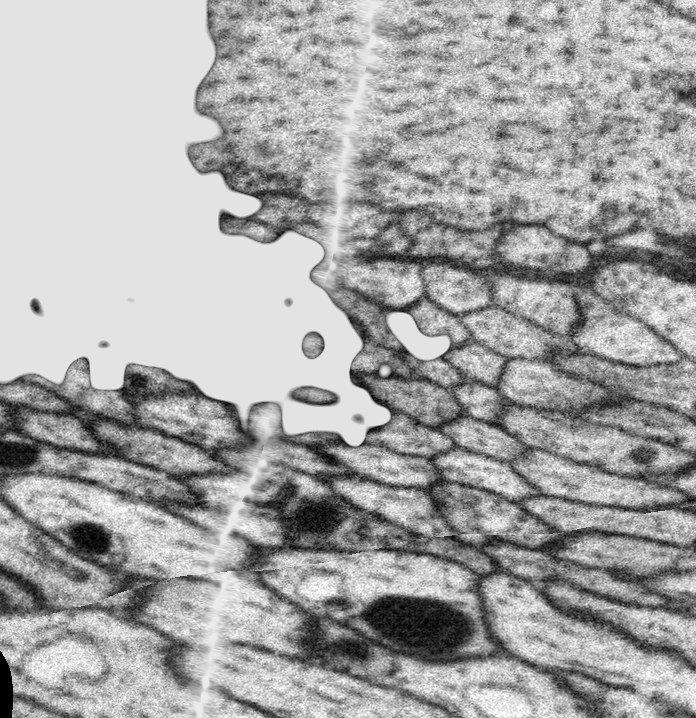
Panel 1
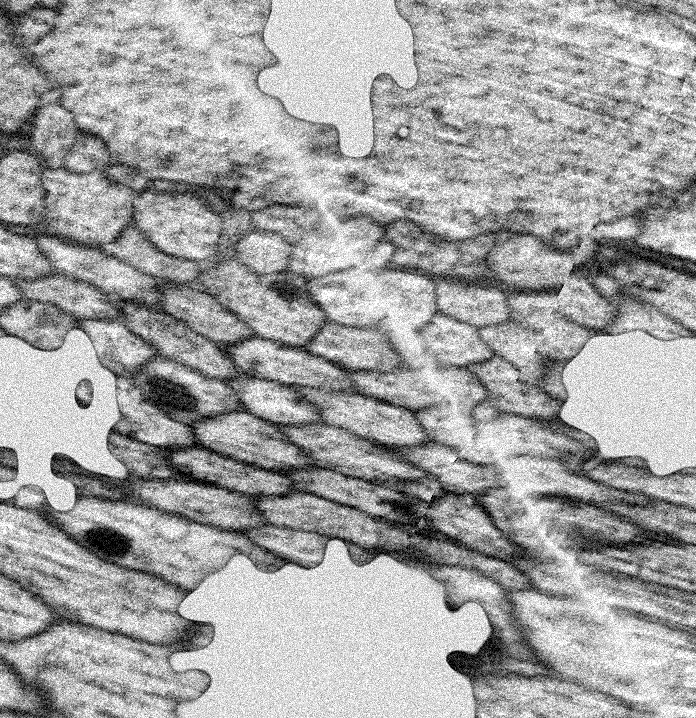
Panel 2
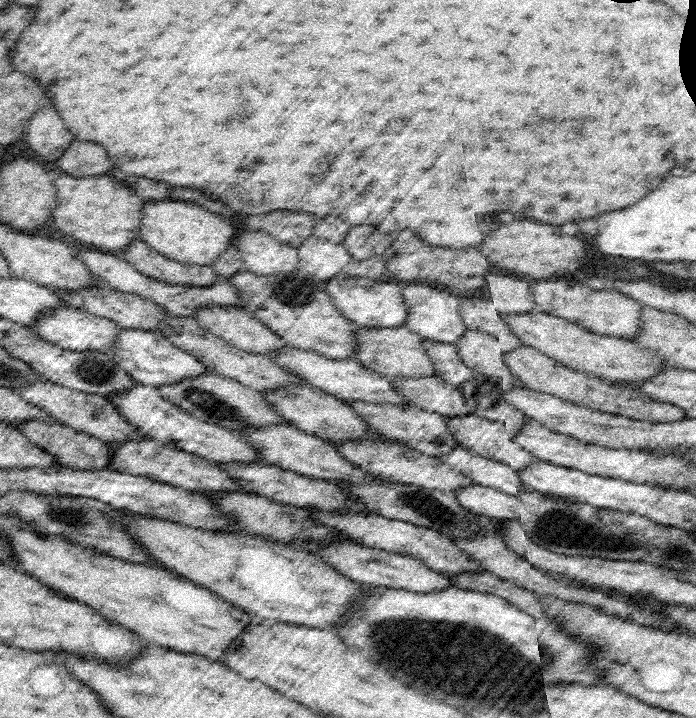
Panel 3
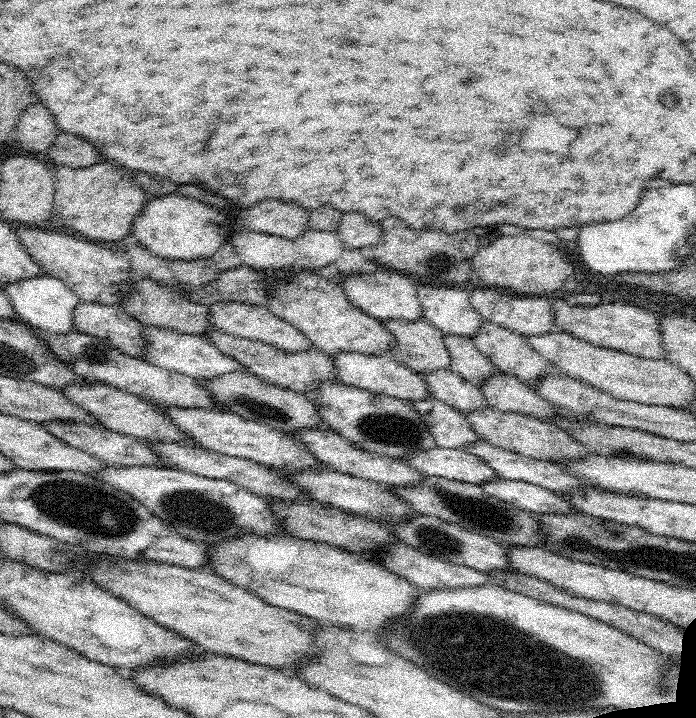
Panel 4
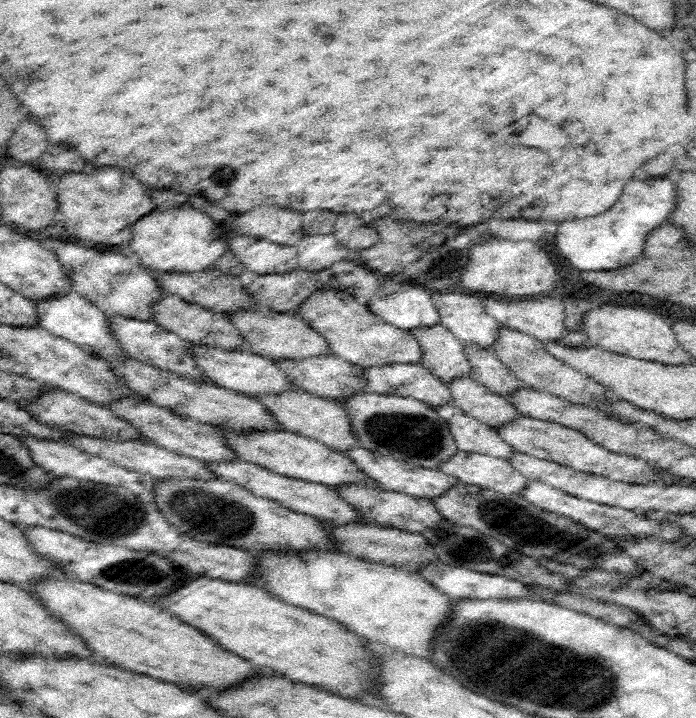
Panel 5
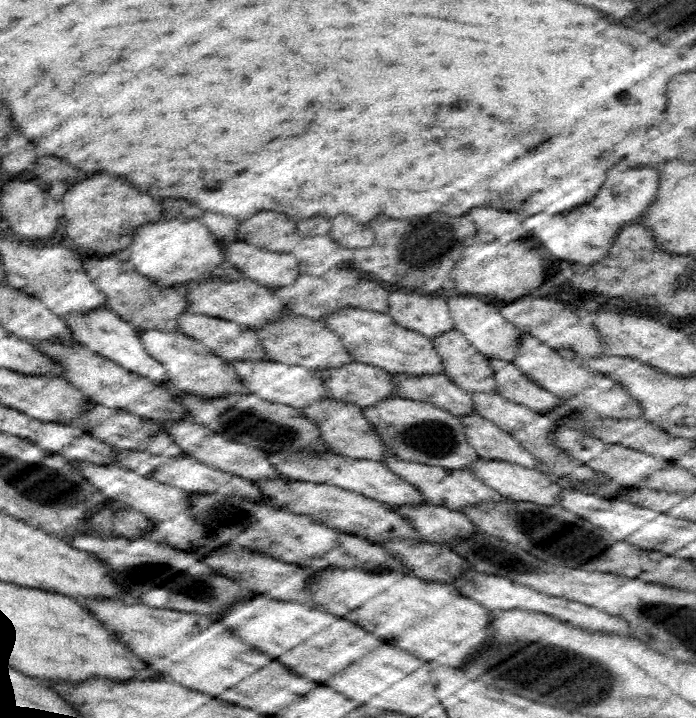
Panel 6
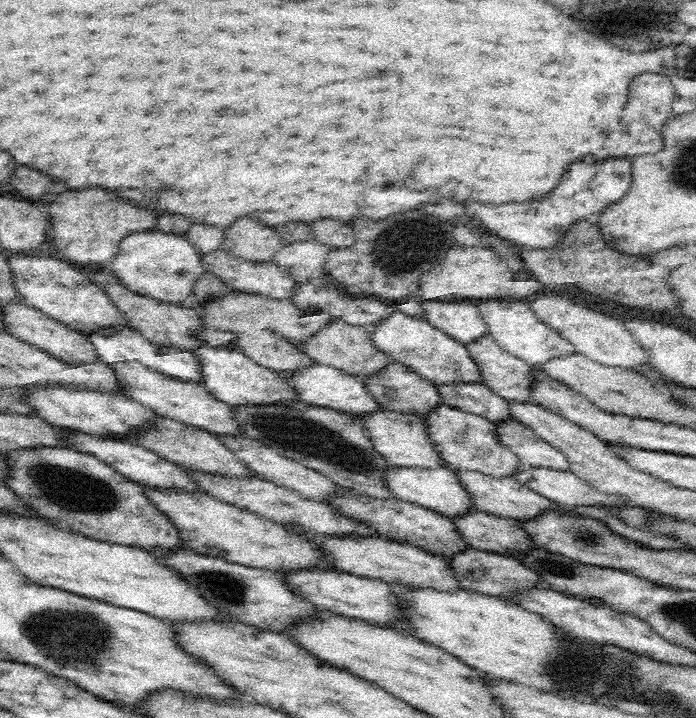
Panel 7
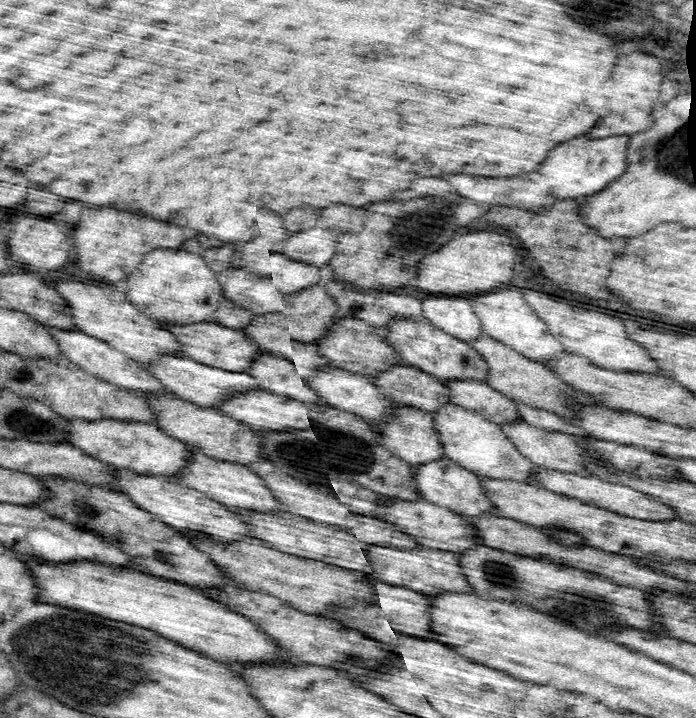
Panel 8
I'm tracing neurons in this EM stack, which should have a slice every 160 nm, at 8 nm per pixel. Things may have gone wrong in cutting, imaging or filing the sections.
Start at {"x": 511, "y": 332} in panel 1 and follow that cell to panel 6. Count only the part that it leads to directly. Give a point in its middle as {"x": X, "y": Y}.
{"x": 683, "y": 407}

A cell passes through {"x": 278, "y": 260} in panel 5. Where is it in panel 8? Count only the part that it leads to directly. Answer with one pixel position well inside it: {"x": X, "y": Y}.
{"x": 259, "y": 294}

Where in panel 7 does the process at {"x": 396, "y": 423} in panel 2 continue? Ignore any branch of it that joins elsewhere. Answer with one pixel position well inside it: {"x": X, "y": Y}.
{"x": 532, "y": 452}

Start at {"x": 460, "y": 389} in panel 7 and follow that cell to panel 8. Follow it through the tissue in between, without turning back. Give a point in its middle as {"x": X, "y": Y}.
{"x": 473, "y": 396}

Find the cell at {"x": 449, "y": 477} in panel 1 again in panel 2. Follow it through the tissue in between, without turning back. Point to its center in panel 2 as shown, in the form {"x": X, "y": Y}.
{"x": 540, "y": 476}

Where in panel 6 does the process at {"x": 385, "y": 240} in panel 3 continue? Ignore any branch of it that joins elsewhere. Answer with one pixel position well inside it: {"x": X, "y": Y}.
{"x": 344, "y": 231}

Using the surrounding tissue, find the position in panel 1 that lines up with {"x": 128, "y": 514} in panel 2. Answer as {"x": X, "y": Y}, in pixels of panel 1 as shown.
{"x": 116, "y": 507}

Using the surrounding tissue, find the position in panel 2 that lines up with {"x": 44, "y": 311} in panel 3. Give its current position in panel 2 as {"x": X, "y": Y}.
{"x": 39, "y": 313}

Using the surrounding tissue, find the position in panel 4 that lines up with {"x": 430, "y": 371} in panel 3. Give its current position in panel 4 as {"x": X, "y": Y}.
{"x": 427, "y": 357}

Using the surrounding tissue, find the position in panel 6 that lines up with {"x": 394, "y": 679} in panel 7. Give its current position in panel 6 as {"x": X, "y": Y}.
{"x": 378, "y": 681}

